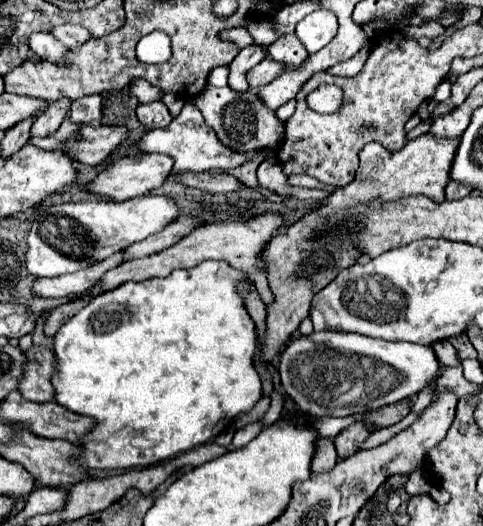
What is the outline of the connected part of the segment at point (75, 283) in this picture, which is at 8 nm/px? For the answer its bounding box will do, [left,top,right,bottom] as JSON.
[34,252,124,298]

